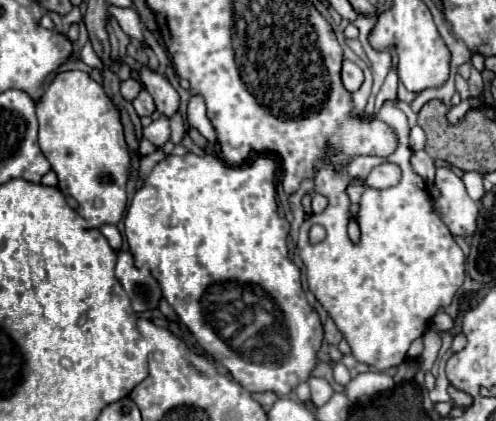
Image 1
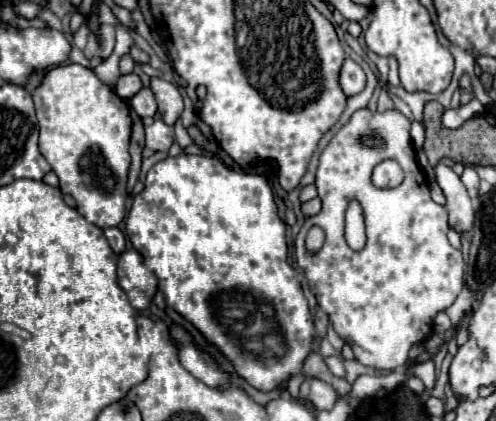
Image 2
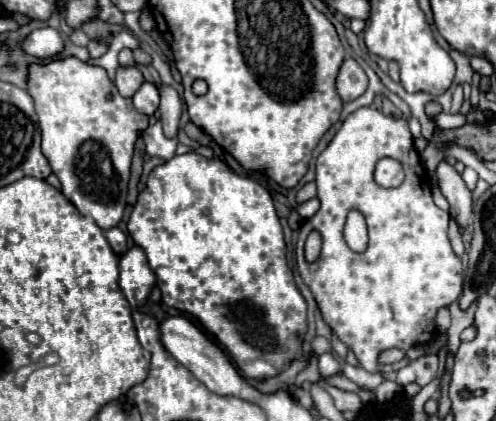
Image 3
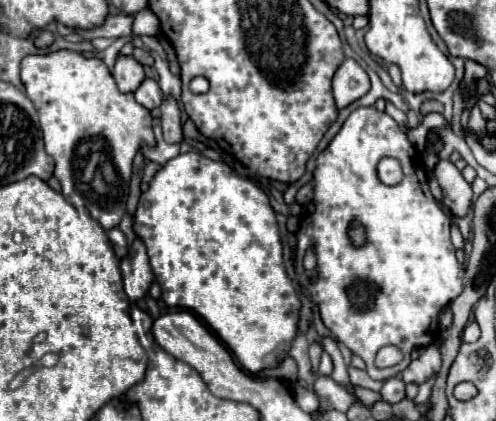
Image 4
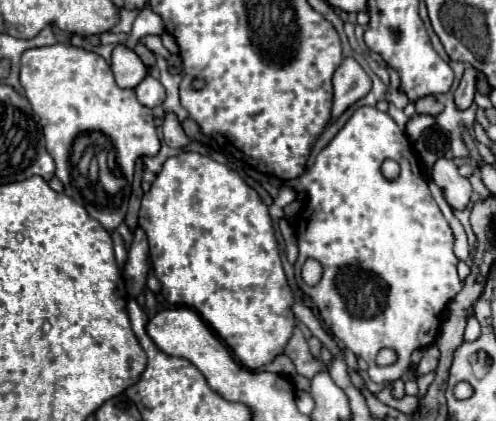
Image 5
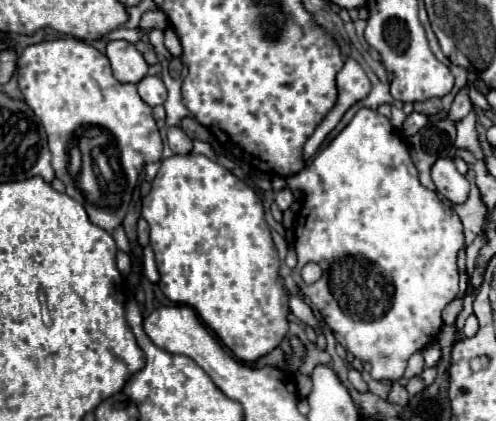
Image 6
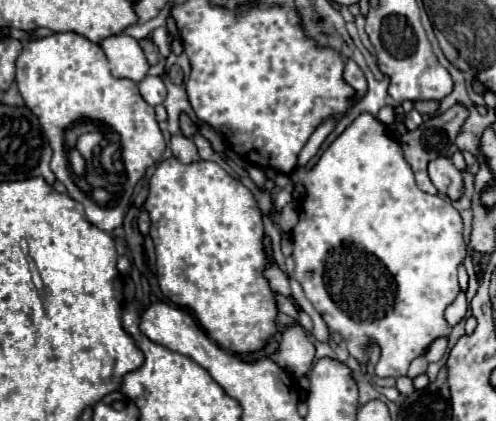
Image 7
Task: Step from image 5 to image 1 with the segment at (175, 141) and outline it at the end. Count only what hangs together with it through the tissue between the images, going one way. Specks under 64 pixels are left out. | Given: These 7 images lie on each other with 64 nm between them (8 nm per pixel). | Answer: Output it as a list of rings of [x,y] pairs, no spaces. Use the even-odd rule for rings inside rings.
[[[142,66],[138,70],[138,76],[140,76],[140,82],[142,86],[150,92],[150,96],[154,98],[156,102],[156,110],[164,116],[172,116],[176,110],[178,110],[178,104],[180,104],[180,98],[178,98],[178,92],[172,88],[172,84],[158,72],[152,72],[148,70],[146,66]]]

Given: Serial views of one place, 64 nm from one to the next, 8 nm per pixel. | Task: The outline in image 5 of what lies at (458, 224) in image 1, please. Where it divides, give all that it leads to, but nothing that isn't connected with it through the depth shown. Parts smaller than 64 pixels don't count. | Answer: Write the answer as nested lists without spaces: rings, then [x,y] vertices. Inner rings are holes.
[[[448,158],[436,160],[436,164],[434,164],[434,182],[438,186],[442,186],[444,198],[454,210],[464,210],[468,206],[472,186],[464,176],[458,174],[458,166],[452,160],[448,160]]]

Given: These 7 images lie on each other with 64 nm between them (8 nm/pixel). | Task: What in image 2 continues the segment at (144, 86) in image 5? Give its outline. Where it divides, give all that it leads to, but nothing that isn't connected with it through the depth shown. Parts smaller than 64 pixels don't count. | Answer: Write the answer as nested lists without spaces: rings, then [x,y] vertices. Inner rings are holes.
[[[142,88],[134,98],[132,98],[132,106],[136,110],[136,114],[140,118],[146,116],[154,116],[156,114],[156,100],[154,100],[154,92],[150,88]]]

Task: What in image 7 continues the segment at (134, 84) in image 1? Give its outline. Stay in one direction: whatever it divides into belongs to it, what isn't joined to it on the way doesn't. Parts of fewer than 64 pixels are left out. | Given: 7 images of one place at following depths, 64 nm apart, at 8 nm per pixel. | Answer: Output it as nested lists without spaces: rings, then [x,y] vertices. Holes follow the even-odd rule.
[[[110,36],[102,42],[102,50],[110,60],[112,76],[128,78],[132,82],[144,80],[148,74],[148,60],[138,46],[138,42],[130,36]]]

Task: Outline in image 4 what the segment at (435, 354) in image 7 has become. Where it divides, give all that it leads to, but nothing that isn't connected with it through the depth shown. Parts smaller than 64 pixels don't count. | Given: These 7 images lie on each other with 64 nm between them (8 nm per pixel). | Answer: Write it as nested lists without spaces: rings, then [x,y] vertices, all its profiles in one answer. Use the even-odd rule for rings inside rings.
[[[428,346],[426,352],[412,360],[410,366],[402,372],[402,380],[408,384],[408,382],[414,382],[414,384],[424,384],[428,378],[432,378],[438,370],[440,370],[440,350],[436,346]]]

